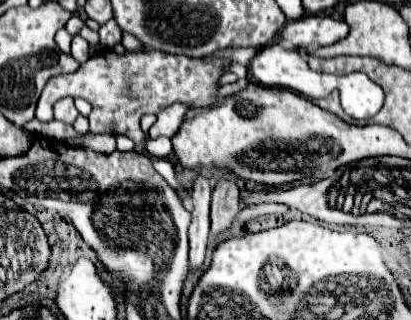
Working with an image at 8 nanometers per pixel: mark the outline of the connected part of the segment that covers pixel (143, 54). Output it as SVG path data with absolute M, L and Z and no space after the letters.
M152 47L126 51L124 55L118 55L112 49L102 49L74 73L56 75L46 83L38 101L36 119L50 121L52 105L66 95L82 97L92 105L92 113L88 116L90 132L126 135L136 145L142 145L146 141L146 135L140 129L142 115L158 115L162 109L174 103L184 103L190 109L200 109L216 103L220 89L218 79L222 73L226 73L230 63L230 59L192 59L186 55L164 53Z

